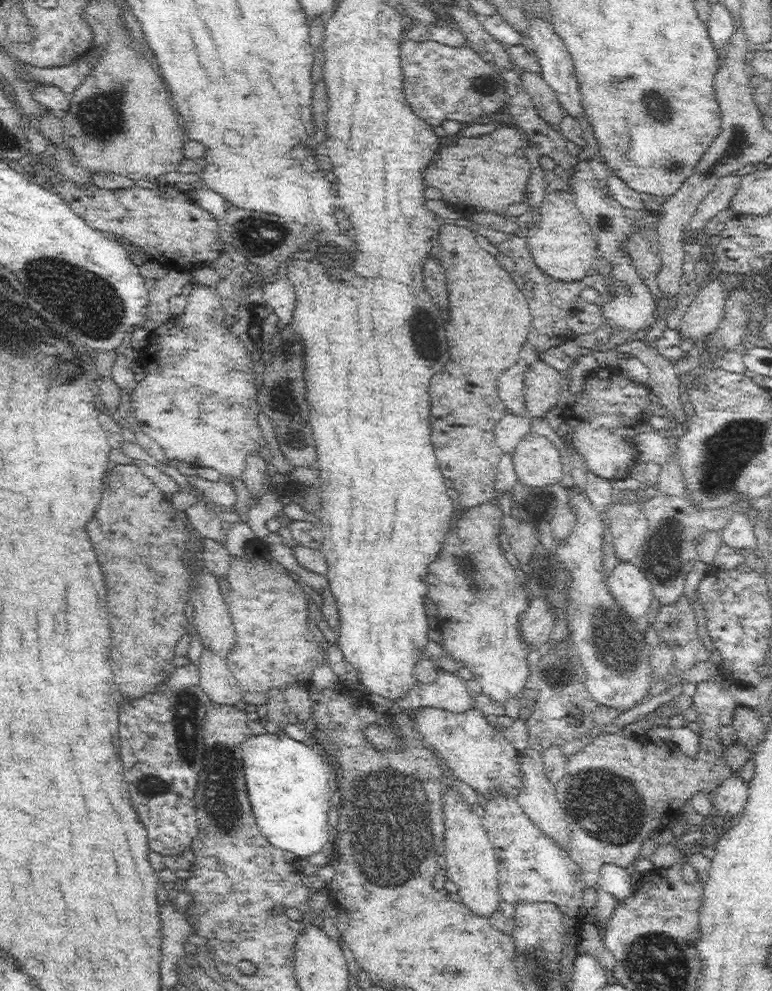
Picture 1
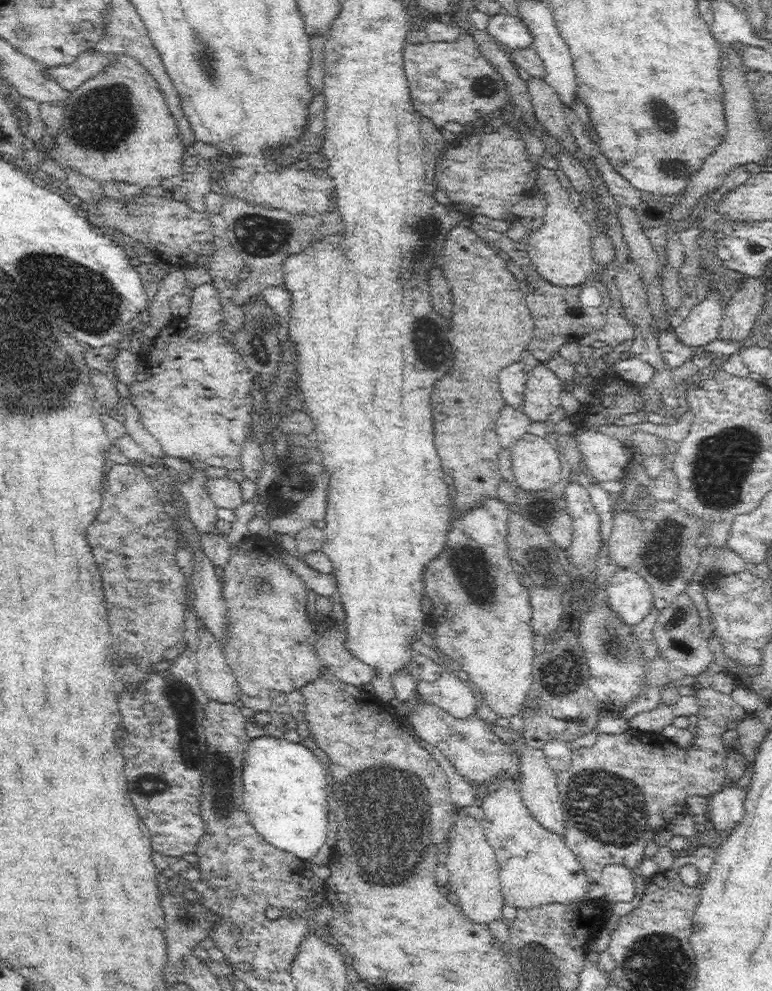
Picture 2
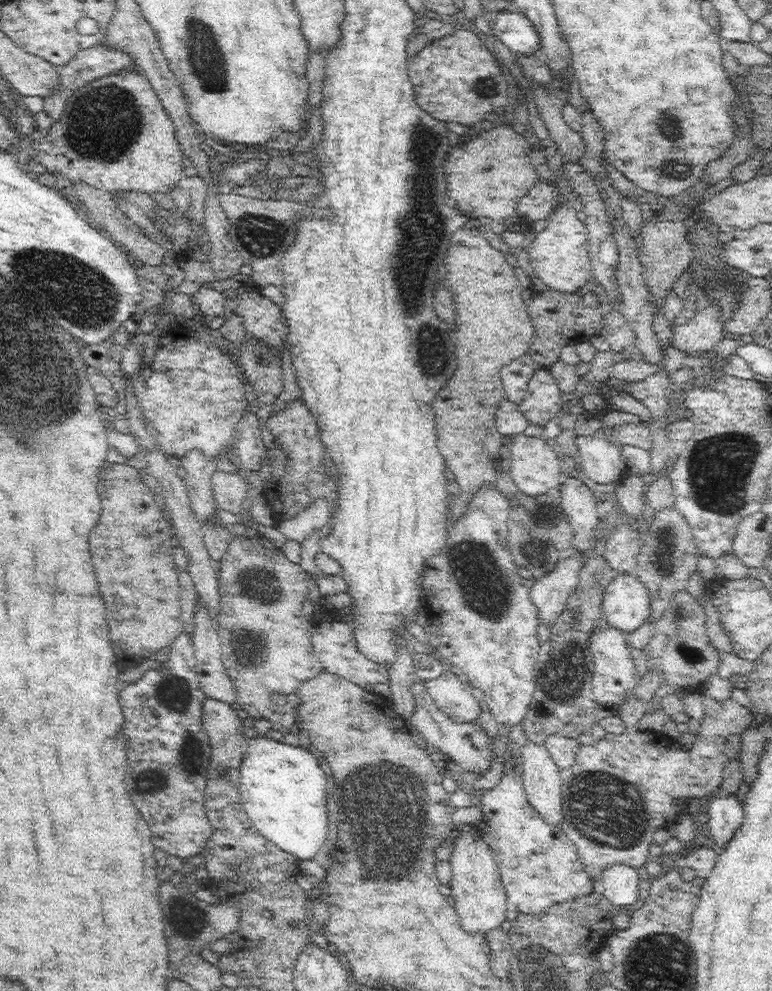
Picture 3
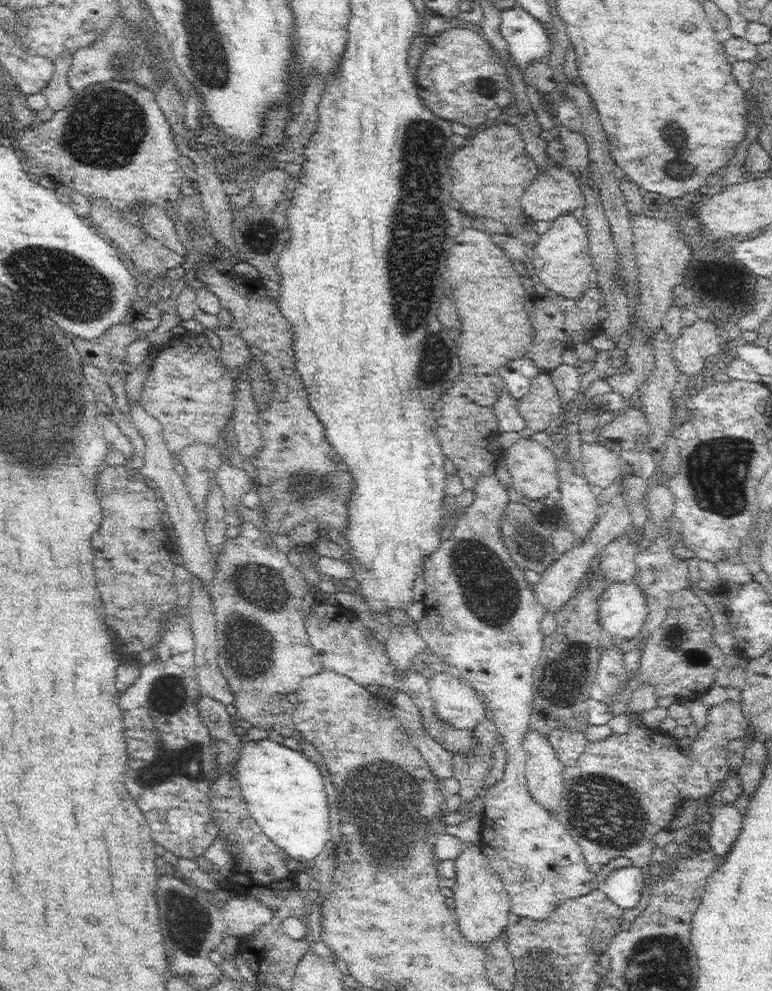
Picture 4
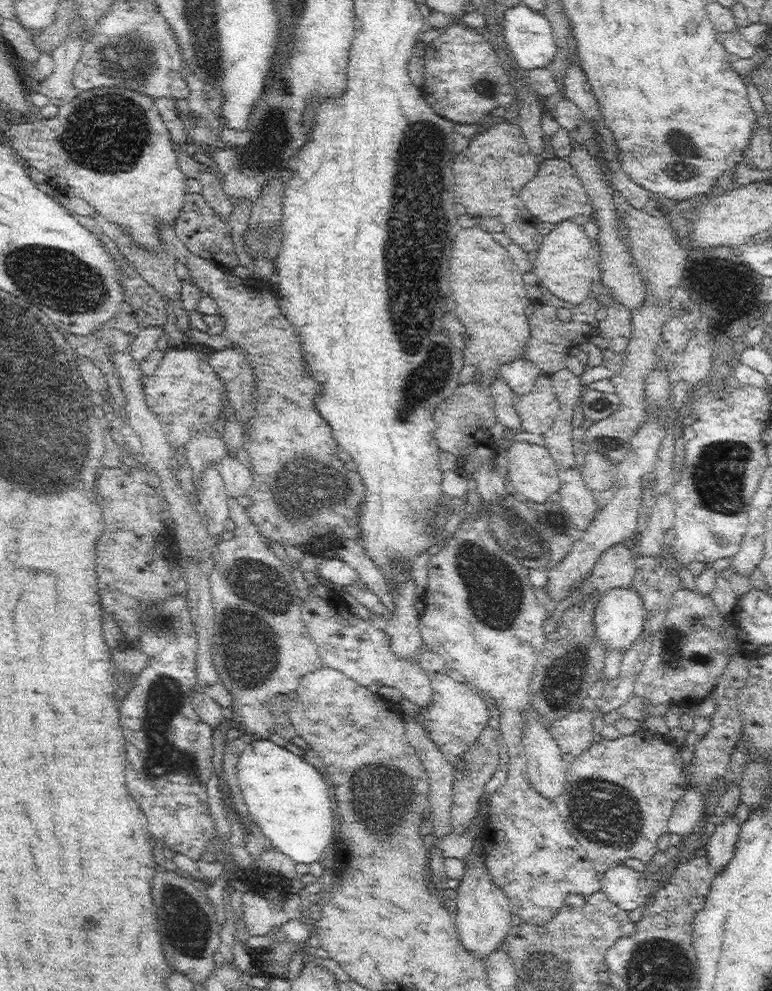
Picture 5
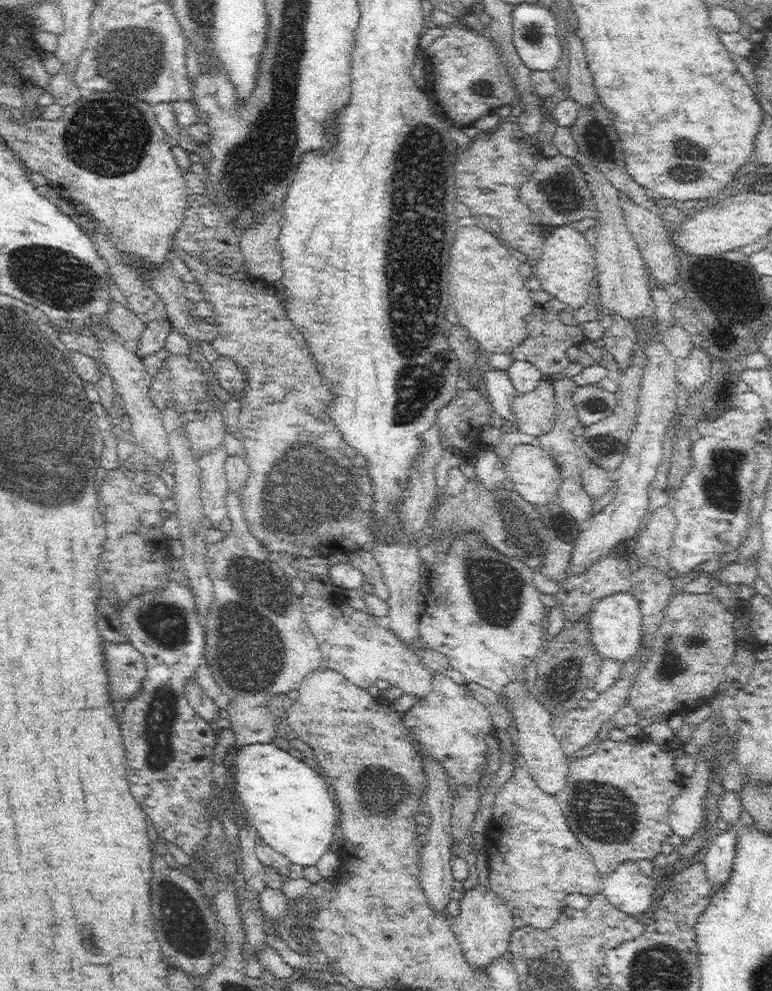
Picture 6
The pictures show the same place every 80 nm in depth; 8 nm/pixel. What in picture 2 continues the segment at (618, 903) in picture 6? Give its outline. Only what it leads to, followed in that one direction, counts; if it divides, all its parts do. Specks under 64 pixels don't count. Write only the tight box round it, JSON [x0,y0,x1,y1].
[599,865,635,902]

